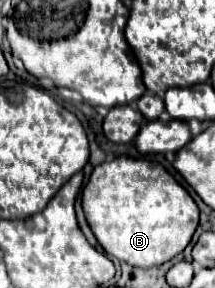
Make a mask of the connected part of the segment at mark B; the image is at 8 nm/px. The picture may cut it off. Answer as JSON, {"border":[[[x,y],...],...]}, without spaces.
{"border":[[[120,156],[94,168],[82,192],[86,220],[108,256],[150,268],[178,256],[198,226],[198,206],[188,190],[158,162]]]}

